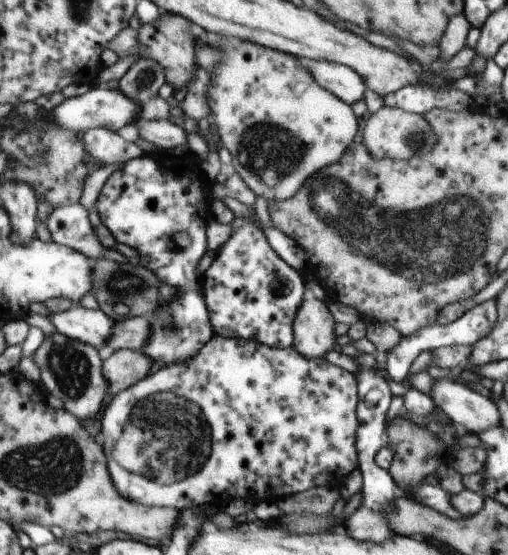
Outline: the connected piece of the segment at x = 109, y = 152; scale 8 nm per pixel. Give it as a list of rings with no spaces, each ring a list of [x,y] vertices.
[[[91,129],[85,134],[85,141],[94,159],[102,161],[102,166],[123,164],[146,154],[142,145],[128,141],[110,129]]]

